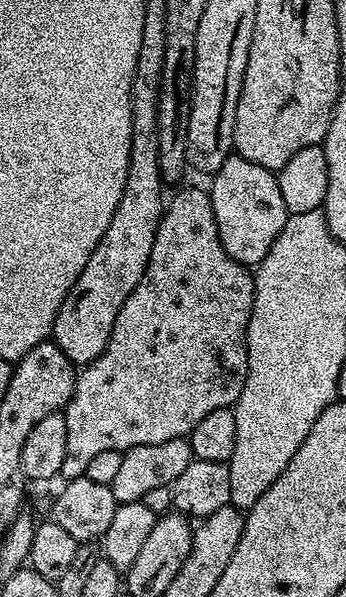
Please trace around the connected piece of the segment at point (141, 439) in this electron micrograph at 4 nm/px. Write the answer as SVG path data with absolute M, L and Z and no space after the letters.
M204 188L185 189L182 193L175 194L173 198L168 198L158 230L155 231L154 246L151 247L150 261L146 265L146 270L143 271L142 278L139 279L135 289L127 295L126 302L123 303L115 319L114 329L110 333L104 351L77 373L73 394L63 410L67 419L67 455L63 455L60 476L65 481L83 477L87 471L87 463L91 463L91 459L95 459L95 455L103 451L124 453L131 447L143 447L147 443L167 443L167 439L188 438L195 423L200 423L205 416L211 415L211 411L228 409L237 404L249 370L247 327L253 310L253 278L254 274L246 266L240 265L238 261L231 259L231 255L227 255L227 251L223 251L223 243L219 239L219 231L215 223L215 211Z

